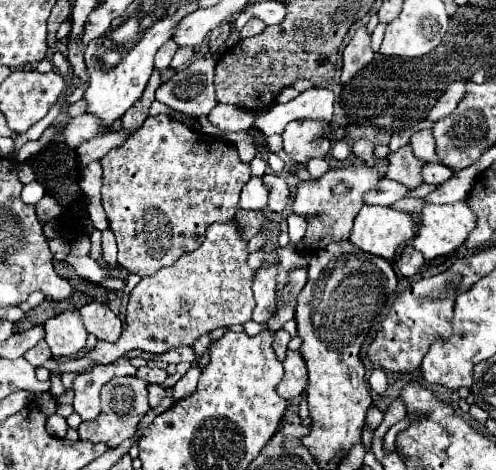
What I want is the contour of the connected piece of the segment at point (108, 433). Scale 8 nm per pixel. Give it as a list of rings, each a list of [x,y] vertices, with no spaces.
[[[114,377],[112,381],[108,381],[102,387],[102,395],[100,395],[102,411],[100,411],[100,415],[96,419],[80,423],[80,427],[78,427],[80,439],[82,441],[88,439],[90,443],[104,441],[108,447],[118,447],[122,441],[134,437],[138,421],[150,409],[146,387],[148,387],[148,383],[142,381],[142,379],[138,379],[138,377]]]

